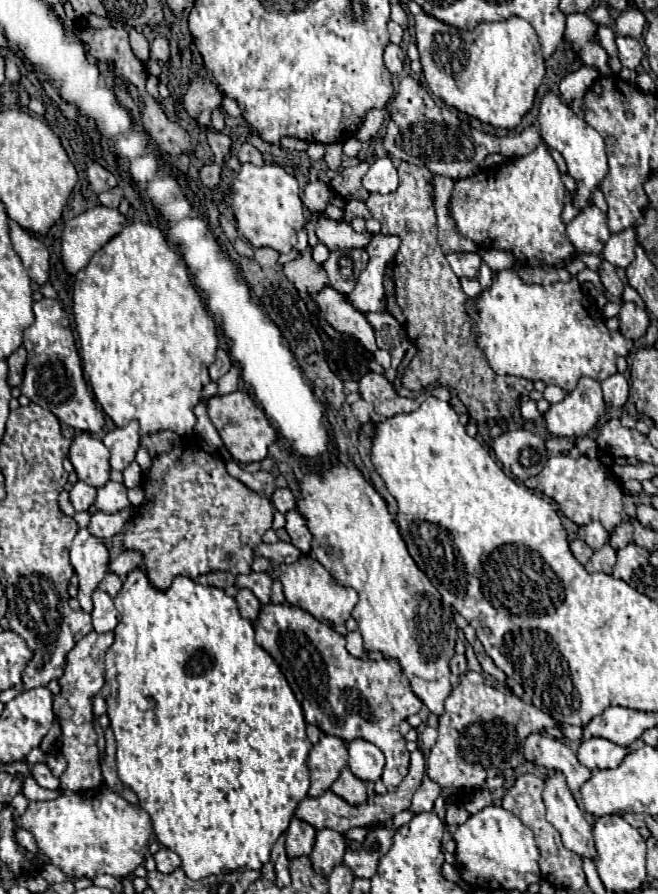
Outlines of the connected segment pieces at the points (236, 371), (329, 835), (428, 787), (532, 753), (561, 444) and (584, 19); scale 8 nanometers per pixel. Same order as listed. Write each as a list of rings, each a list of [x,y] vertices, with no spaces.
[[[234,363],[230,367],[230,371],[224,377],[218,379],[218,393],[216,395],[222,397],[222,395],[228,395],[228,393],[236,391],[238,389],[238,381],[240,381],[240,367]]]
[[[322,829],[316,833],[316,843],[314,849],[310,853],[310,861],[312,861],[312,869],[318,875],[328,877],[332,873],[332,869],[342,863],[346,851],[346,841],[340,833],[334,833],[332,829]]]
[[[426,775],[422,785],[416,789],[412,803],[410,803],[410,811],[412,813],[424,813],[424,811],[432,811],[434,801],[438,797],[438,785],[434,785],[434,781],[430,781],[430,777]]]
[[[544,733],[528,735],[526,743],[523,743],[523,754],[526,761],[534,765],[546,767],[550,771],[560,771],[566,777],[566,783],[572,793],[578,793],[592,775],[590,769],[580,765],[576,753],[572,753],[562,741]]]
[[[550,437],[546,441],[546,449],[548,453],[552,455],[558,455],[558,453],[566,453],[574,447],[572,439],[566,439],[566,437]]]
[[[570,13],[566,16],[564,41],[567,47],[580,53],[582,64],[594,67],[600,75],[612,73],[608,67],[608,54],[598,39],[598,26],[586,13]]]

